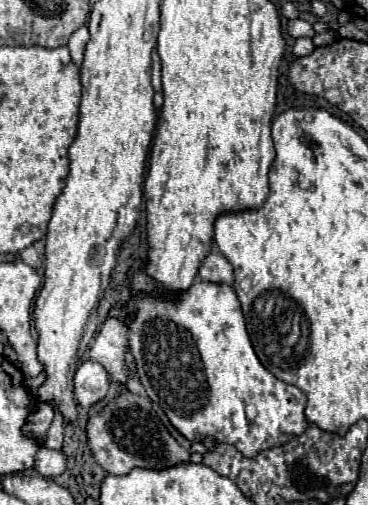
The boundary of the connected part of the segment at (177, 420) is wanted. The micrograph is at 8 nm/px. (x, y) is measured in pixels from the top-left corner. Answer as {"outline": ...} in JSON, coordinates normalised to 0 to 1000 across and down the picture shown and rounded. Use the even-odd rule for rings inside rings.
{"outline":[[[364,535],[348,558],[364,610],[364,630],[348,638],[348,697],[364,709],[370,745],[402,788],[446,808],[457,832],[500,867],[543,875],[554,863],[582,863],[592,879],[630,879],[668,907],[696,907],[717,891],[793,875],[837,848],[826,824],[832,784],[804,764],[755,752],[707,721],[630,566],[533,554],[511,574],[451,586],[397,535]],[[674,800],[696,804],[696,828],[668,824]]]}

